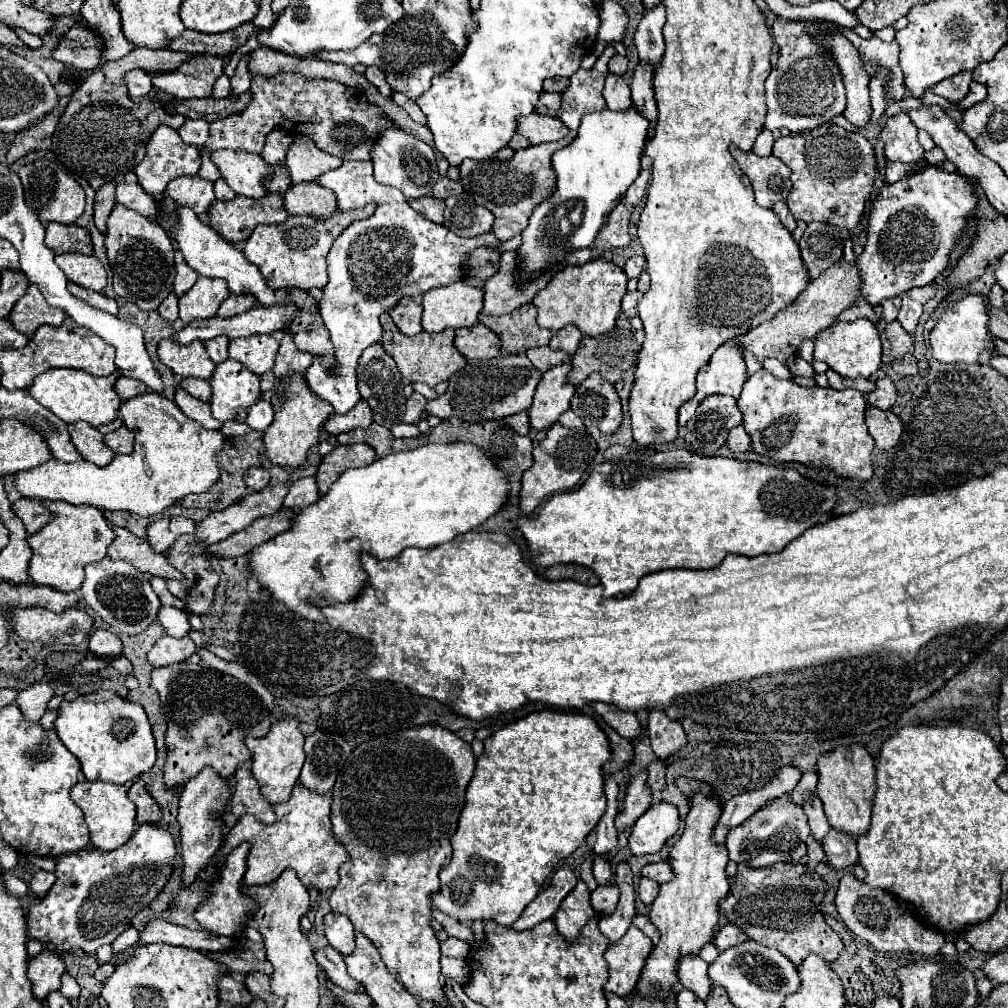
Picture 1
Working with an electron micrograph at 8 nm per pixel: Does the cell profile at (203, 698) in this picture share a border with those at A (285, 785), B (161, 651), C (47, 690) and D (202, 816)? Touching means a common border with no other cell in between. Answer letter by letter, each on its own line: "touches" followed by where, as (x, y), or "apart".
A: touches (255, 736)
B: touches (171, 663)
C: apart
D: touches (201, 770)

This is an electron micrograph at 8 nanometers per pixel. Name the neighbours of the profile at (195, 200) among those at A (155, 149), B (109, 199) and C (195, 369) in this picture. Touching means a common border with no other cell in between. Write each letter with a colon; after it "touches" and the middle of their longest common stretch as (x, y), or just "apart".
A: touches (176, 178)
B: apart
C: apart

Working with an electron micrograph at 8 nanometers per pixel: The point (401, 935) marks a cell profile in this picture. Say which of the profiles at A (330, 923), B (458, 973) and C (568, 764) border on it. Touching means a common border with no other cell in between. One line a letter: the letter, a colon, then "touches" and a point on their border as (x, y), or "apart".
A: touches (347, 916)
B: touches (440, 966)
C: touches (451, 837)

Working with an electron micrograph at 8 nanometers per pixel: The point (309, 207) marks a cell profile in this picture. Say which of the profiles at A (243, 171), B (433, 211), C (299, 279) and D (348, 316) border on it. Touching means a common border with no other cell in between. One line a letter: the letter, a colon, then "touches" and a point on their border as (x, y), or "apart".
A: apart
B: apart
C: touches (313, 214)
D: touches (330, 189)

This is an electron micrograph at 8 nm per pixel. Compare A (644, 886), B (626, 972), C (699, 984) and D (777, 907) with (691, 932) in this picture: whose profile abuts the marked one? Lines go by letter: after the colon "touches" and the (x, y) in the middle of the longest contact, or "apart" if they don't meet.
A: touches (657, 894)
B: touches (644, 966)
C: touches (679, 961)
D: touches (724, 898)

